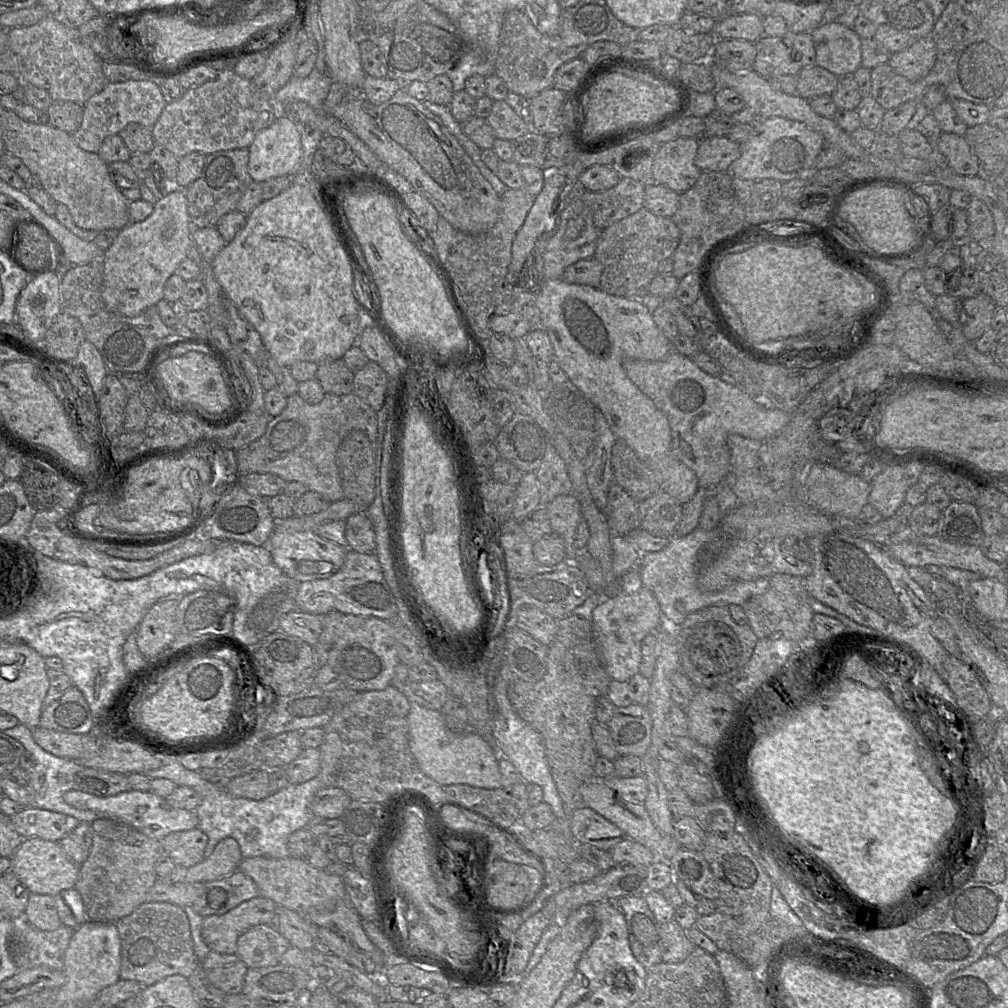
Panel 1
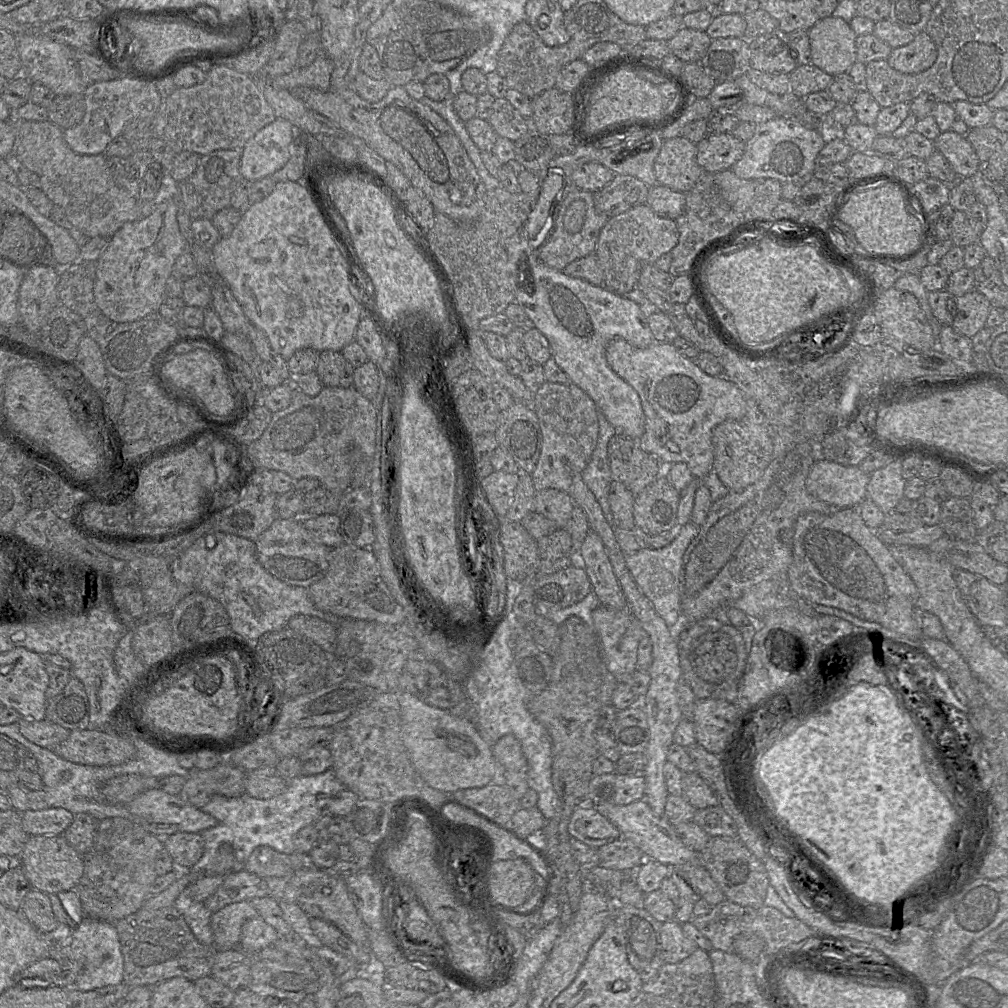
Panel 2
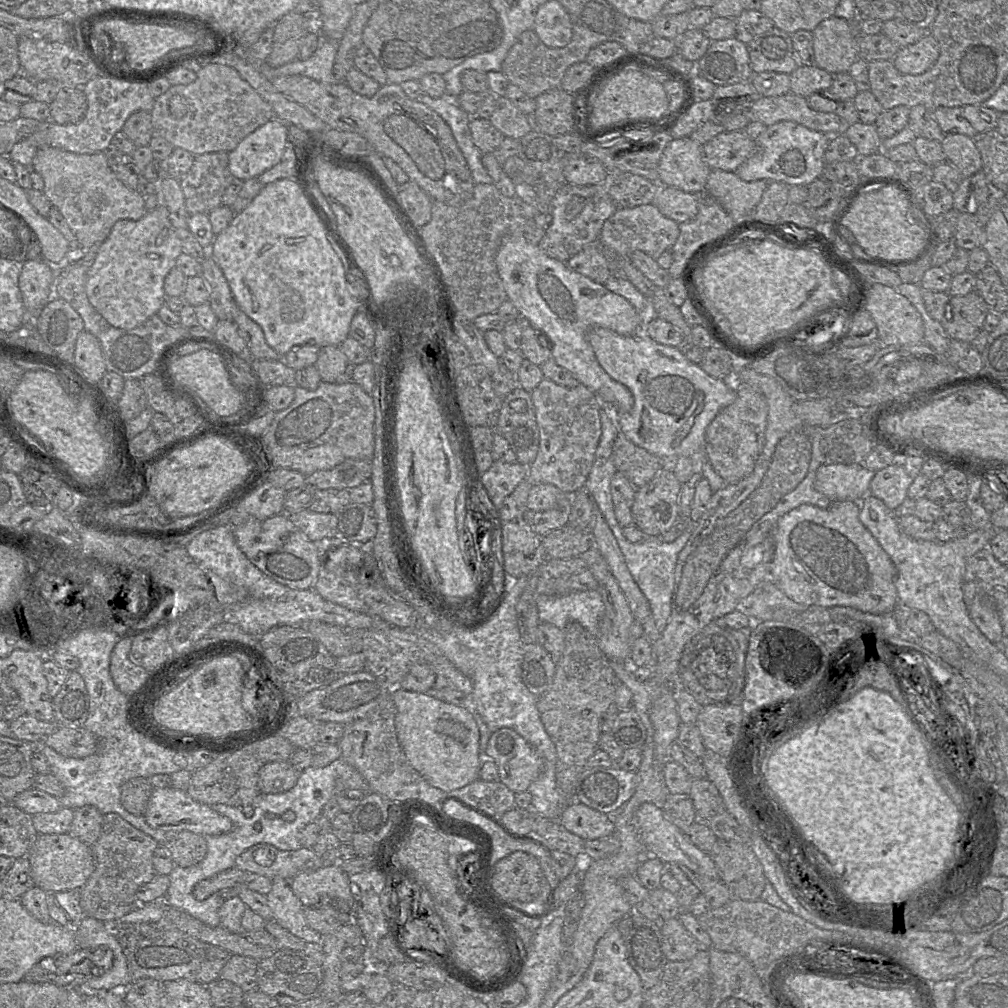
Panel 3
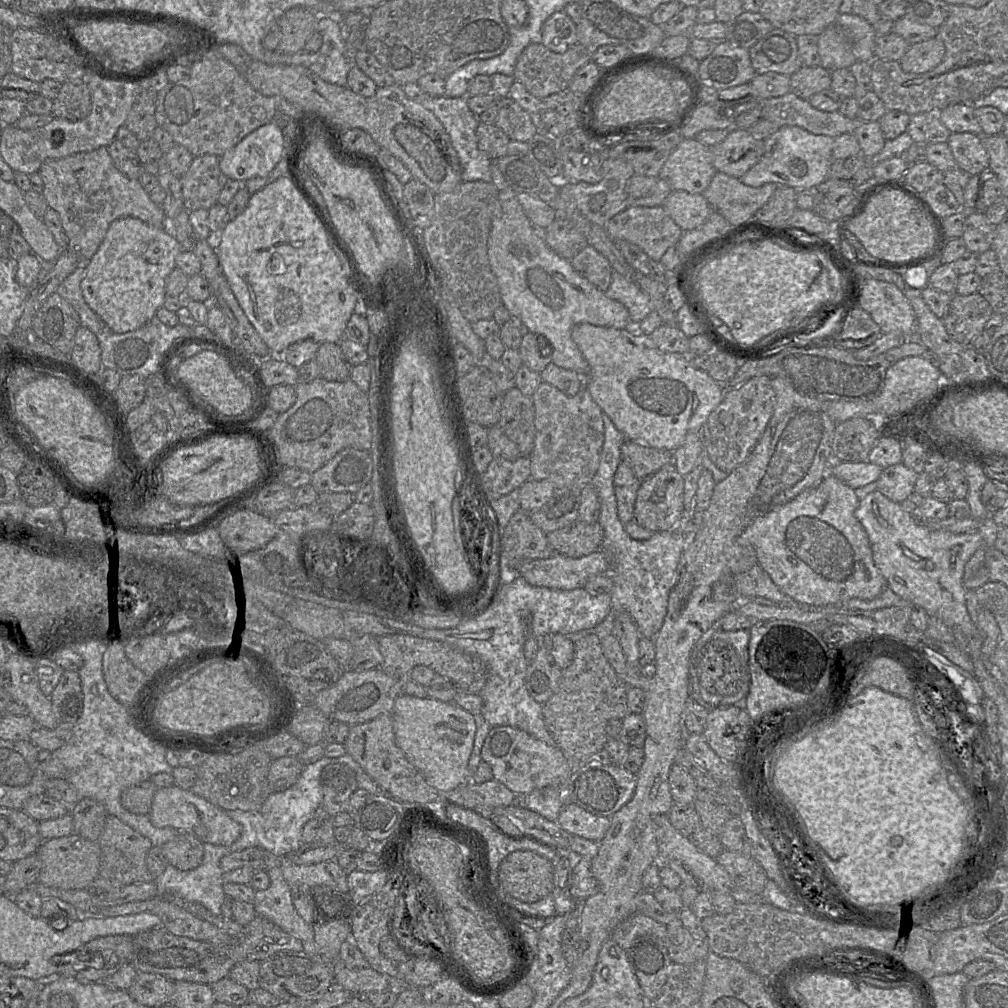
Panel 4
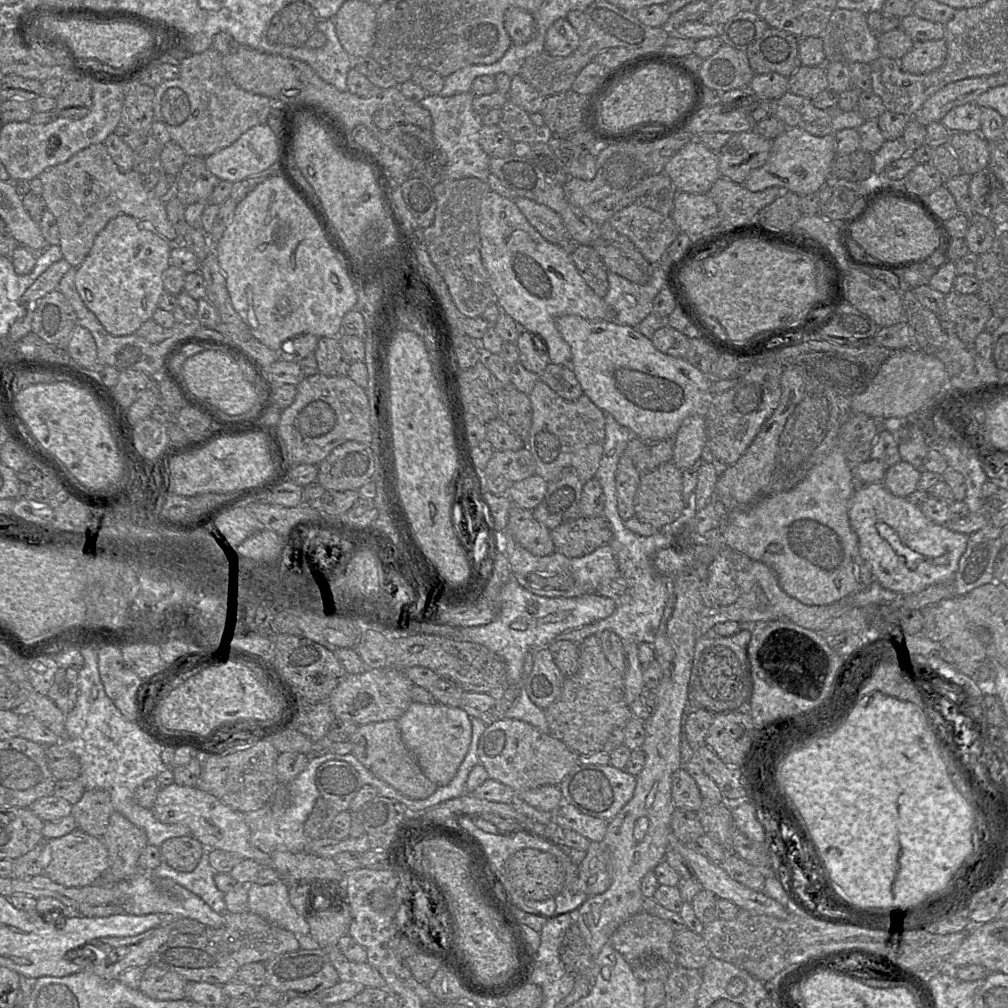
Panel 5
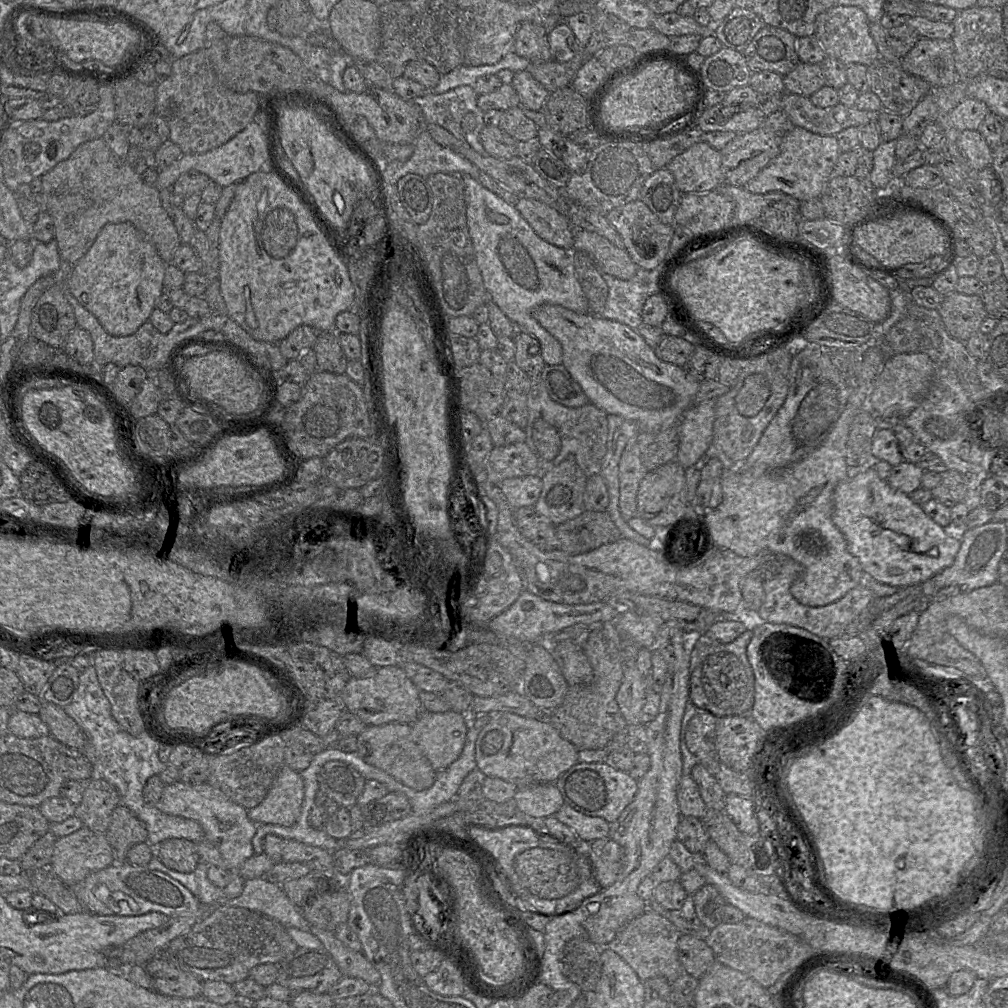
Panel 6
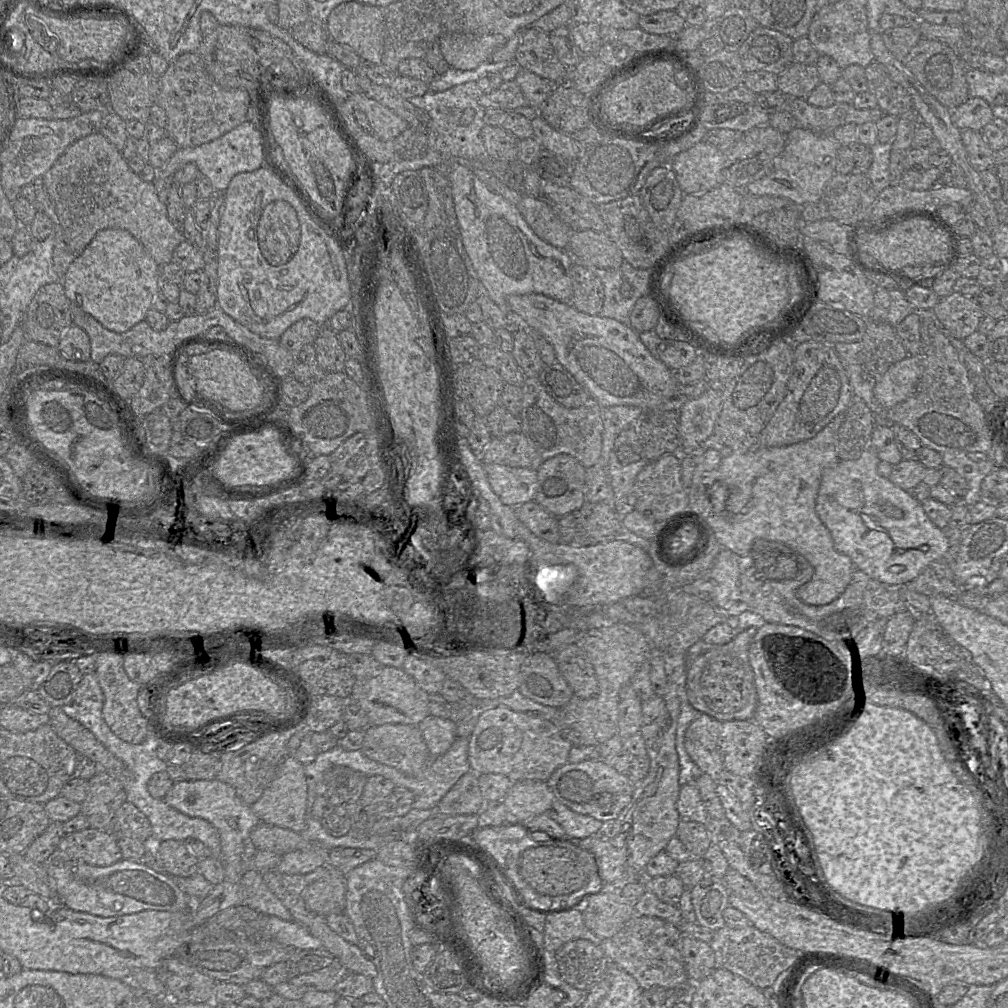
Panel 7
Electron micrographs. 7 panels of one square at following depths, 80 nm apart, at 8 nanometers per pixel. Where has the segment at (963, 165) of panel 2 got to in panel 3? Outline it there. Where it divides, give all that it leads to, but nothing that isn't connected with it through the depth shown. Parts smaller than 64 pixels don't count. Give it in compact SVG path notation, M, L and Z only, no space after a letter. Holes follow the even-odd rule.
M947 133L941 141L946 160L956 167L963 177L983 170L983 161L973 137L960 133Z

